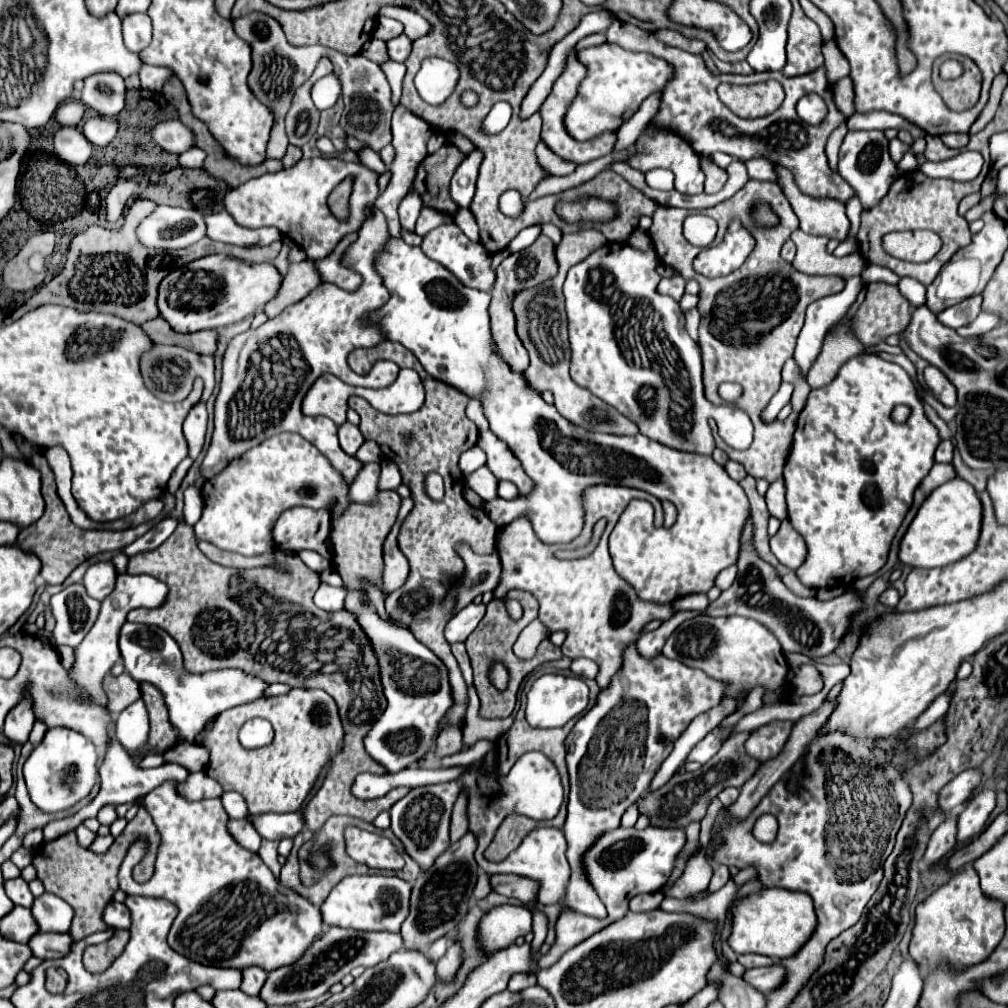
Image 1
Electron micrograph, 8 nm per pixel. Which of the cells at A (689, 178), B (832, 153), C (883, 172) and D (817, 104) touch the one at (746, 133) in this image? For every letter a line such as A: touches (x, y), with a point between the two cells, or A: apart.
A: touches (679, 134)
B: touches (825, 145)
C: touches (846, 183)
D: touches (807, 121)

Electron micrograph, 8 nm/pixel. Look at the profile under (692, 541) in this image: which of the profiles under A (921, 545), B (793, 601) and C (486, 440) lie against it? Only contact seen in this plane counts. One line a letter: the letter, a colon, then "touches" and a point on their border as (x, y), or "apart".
A: apart
B: touches (740, 541)
C: touches (518, 461)

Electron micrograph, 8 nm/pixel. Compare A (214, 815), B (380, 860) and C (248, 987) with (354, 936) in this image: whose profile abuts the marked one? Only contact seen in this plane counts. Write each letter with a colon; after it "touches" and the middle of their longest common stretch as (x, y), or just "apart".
A: touches (302, 956)
B: apart
C: touches (263, 985)

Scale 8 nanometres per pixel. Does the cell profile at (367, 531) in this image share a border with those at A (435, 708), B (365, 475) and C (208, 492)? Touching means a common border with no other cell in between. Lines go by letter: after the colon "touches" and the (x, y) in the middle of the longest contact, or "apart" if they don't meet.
A: touches (342, 579)
B: touches (367, 504)
C: touches (343, 513)

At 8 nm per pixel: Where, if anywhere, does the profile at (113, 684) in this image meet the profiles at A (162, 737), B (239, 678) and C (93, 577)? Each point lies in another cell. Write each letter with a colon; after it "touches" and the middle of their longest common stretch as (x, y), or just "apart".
A: touches (140, 690)
B: touches (132, 676)
C: apart

